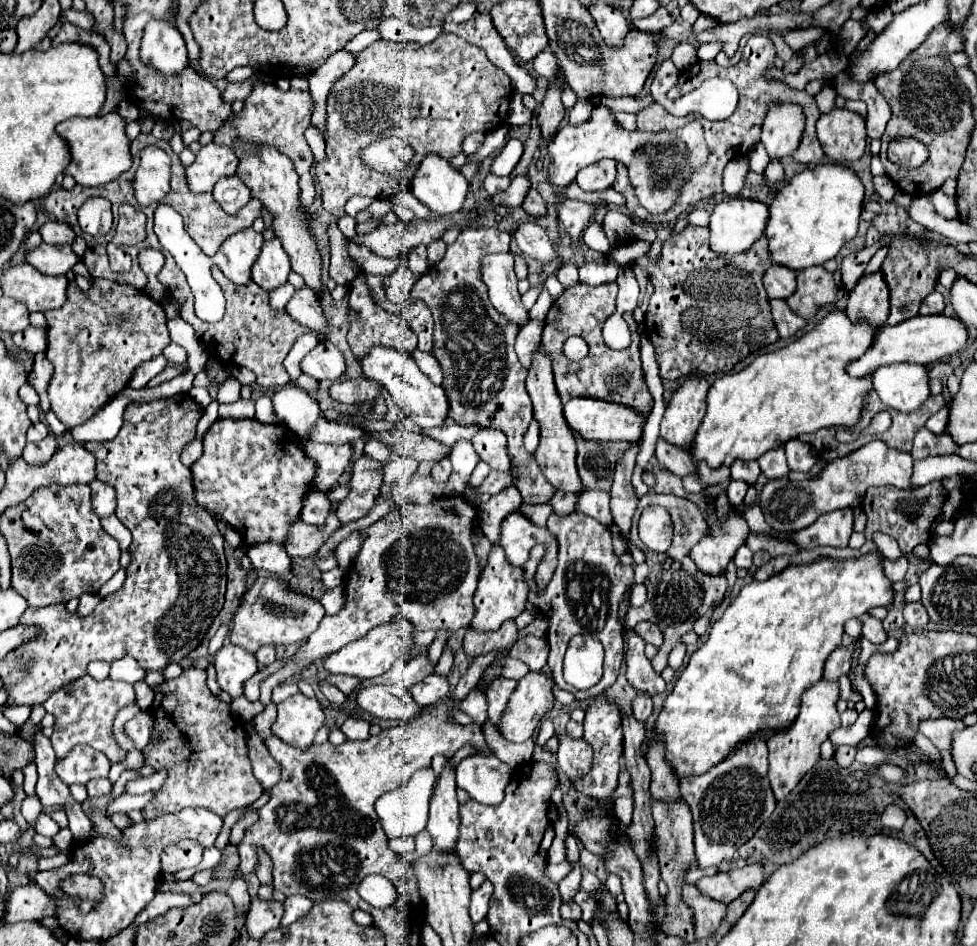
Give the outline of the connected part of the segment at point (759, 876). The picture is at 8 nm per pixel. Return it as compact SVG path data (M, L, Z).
M755 863L743 869L729 869L727 873L719 871L713 877L703 877L695 883L695 887L705 897L713 897L715 901L729 903L747 889L759 889L761 883L763 883L763 867Z

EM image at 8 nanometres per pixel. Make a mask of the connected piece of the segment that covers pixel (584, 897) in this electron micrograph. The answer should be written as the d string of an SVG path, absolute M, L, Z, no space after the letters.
M579 891L573 898L582 911L582 919L589 925L591 925L592 919L597 909L597 902L595 901L592 894L587 892Z

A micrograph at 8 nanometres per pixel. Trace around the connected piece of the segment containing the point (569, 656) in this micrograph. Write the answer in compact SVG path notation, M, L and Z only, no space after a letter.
M577 635L569 641L569 645L577 645L577 647L569 647L565 653L565 663L563 663L565 681L577 689L588 689L594 686L603 674L604 648L602 644L595 637Z

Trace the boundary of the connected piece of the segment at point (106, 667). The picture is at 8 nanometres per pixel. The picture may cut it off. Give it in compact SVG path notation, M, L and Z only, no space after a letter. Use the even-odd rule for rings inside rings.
M93 661L87 666L87 673L95 680L102 681L109 677L110 664L104 661Z

